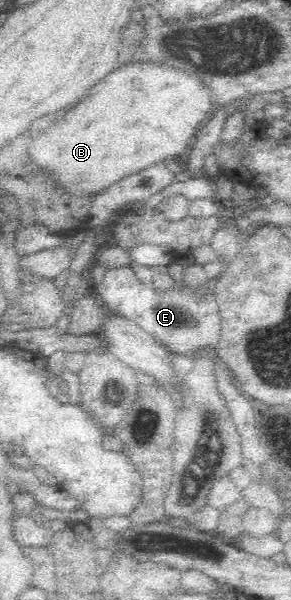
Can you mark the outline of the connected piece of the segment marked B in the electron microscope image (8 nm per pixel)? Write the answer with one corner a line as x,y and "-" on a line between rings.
129,65
121,67
115,73
101,79
83,101
79,101
69,113
63,115
49,131
35,135
29,139
29,155
43,171
43,179
55,187
55,191
69,197
100,196
103,189
116,184
119,180
134,176
140,171
161,161
165,155
179,157
182,151
190,147
195,133
204,122
205,111
211,113
215,103
209,103
207,89
201,87
199,81
187,77
185,73
177,73
175,69
165,69
159,65

